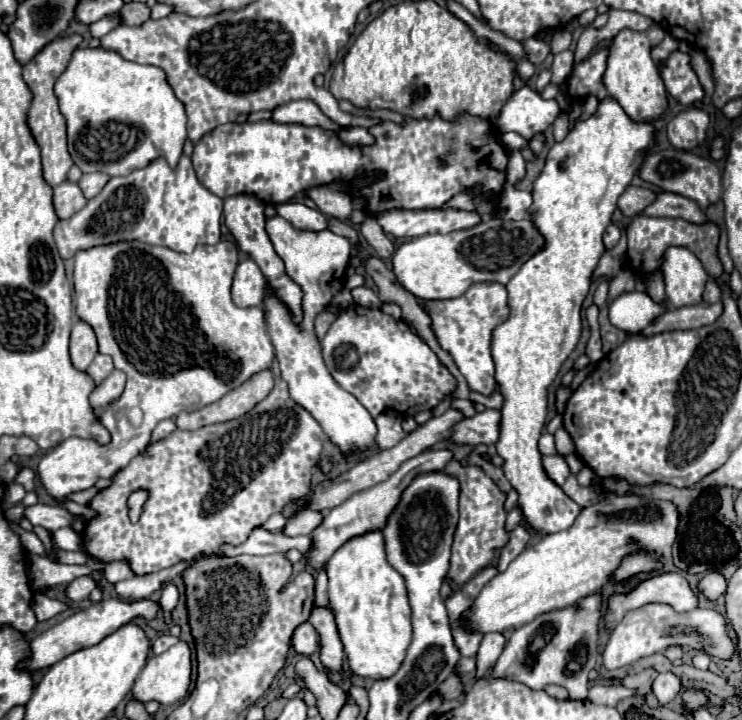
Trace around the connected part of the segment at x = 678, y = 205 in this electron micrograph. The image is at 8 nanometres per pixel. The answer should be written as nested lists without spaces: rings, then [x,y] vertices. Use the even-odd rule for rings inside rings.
[[[658,192],[656,200],[642,210],[644,216],[670,216],[670,218],[684,218],[694,224],[708,222],[704,210],[698,208],[692,200],[686,200],[684,196],[670,194],[670,192]]]

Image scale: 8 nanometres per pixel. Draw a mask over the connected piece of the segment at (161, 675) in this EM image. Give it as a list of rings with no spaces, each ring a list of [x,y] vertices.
[[[178,640],[164,654],[152,656],[140,672],[132,696],[140,702],[158,700],[160,704],[174,704],[182,700],[190,688],[192,652],[184,640]]]

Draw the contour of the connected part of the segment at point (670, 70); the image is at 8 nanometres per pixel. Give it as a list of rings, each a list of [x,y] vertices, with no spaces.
[[[672,52],[666,62],[658,64],[658,72],[664,80],[666,92],[682,106],[692,106],[702,100],[704,92],[698,84],[698,76],[690,68],[690,60],[686,60],[684,52]]]

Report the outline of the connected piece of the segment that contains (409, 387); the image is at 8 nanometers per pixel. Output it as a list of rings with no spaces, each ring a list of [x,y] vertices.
[[[348,308],[338,314],[338,318],[328,328],[326,336],[322,338],[322,358],[328,366],[332,378],[376,418],[380,412],[400,412],[402,416],[412,416],[420,410],[432,410],[446,394],[456,388],[456,380],[438,360],[438,356],[424,344],[418,336],[414,336],[402,320],[394,322],[386,318],[378,318],[378,314],[360,314],[360,308]]]

